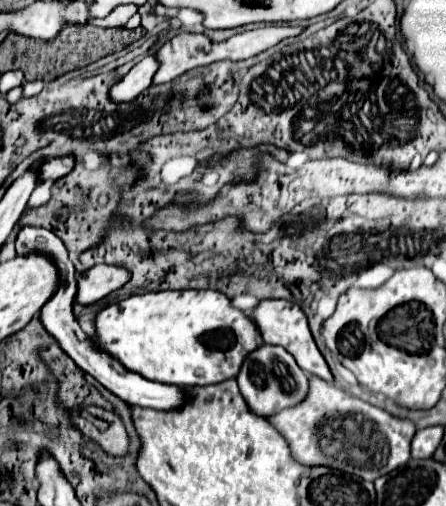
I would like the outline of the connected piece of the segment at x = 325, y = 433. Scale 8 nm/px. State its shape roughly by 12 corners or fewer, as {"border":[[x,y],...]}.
{"border":[[310,375],[266,417],[308,467],[374,481],[410,459],[416,427]]}

